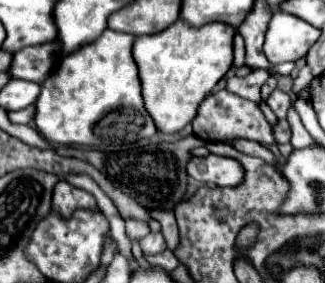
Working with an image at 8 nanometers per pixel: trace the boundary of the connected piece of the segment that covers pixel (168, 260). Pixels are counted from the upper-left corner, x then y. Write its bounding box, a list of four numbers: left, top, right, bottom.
[144,249,177,267]

